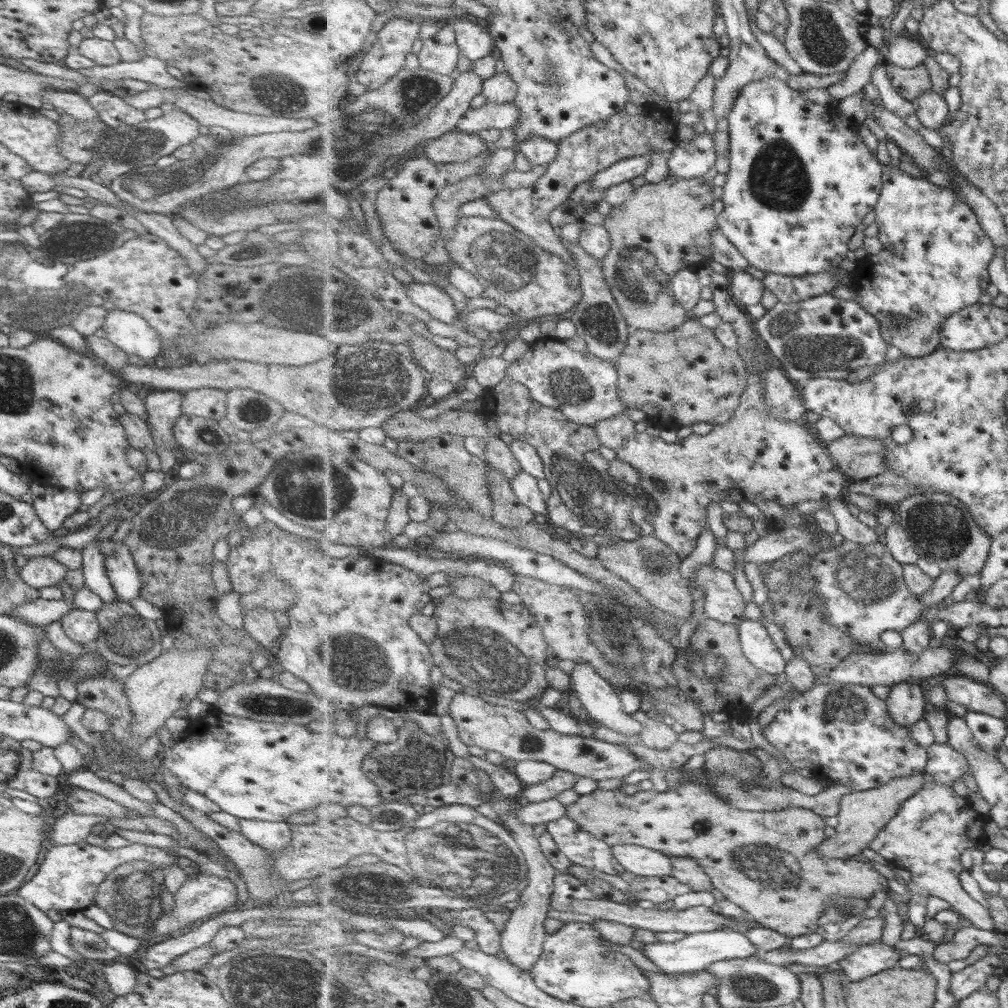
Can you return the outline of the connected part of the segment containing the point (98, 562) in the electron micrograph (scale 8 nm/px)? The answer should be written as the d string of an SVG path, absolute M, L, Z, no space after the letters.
M99 538L93 539L81 550L84 586L94 595L99 596L103 603L118 600L113 592L109 579L105 574L104 556L99 553Z

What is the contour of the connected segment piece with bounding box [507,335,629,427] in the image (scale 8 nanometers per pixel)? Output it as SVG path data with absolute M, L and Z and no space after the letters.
M545 335L529 345L521 358L510 363L507 377L524 384L543 406L559 409L569 420L579 424L593 427L601 420L629 411L617 394L617 362L614 365L601 360L589 350L584 353L572 350L554 335Z

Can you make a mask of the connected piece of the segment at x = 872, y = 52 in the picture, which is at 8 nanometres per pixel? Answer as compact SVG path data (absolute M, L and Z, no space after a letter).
M869 45L869 48L861 56L857 57L853 68L846 73L846 77L827 88L827 90L839 102L844 98L861 92L864 86L872 83L873 72L882 61L879 50Z

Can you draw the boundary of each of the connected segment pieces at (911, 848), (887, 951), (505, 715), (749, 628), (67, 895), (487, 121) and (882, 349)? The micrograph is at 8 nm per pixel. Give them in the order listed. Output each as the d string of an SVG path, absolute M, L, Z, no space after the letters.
M927 775L924 787L904 802L896 818L870 844L870 848L891 865L911 873L913 884L909 884L912 899L908 906L908 918L918 928L918 932L921 932L928 920L929 896L937 896L948 902L949 908L958 912L969 925L994 930L992 914L963 890L959 880L959 874L964 870L964 852L985 841L983 825L987 817L976 810L968 796L958 796L951 786L939 784Z
M877 941L856 948L851 955L840 961L840 966L846 974L845 979L850 982L859 982L875 974L889 970L899 965L902 951L889 944Z
M456 693L450 702L449 715L453 718L459 738L465 745L499 752L510 766L522 760L547 761L547 764L555 766L556 769L595 780L624 779L635 771L649 773L651 770L645 762L639 762L637 755L619 744L593 737L585 738L580 734L561 734L554 728L547 730L535 728L524 711L489 704L478 696Z
M745 619L739 627L742 648L749 660L761 670L777 675L785 672L785 658L771 640L767 628L760 621Z
M85 840L75 844L55 845L45 853L34 876L17 888L16 895L44 913L47 910L55 910L58 913L64 910L81 911L93 904L97 887L110 872L116 869L116 866L135 860L144 860L162 870L171 864L176 864L176 858L172 857L167 849L139 843L128 843L127 846L117 849L91 846Z
M487 101L479 108L469 109L455 130L477 134L490 128L513 131L520 123L521 115L518 104Z
M831 293L791 304L778 301L753 324L770 357L799 386L813 377L846 379L861 366L883 364L890 345L873 313L853 299L836 298Z

